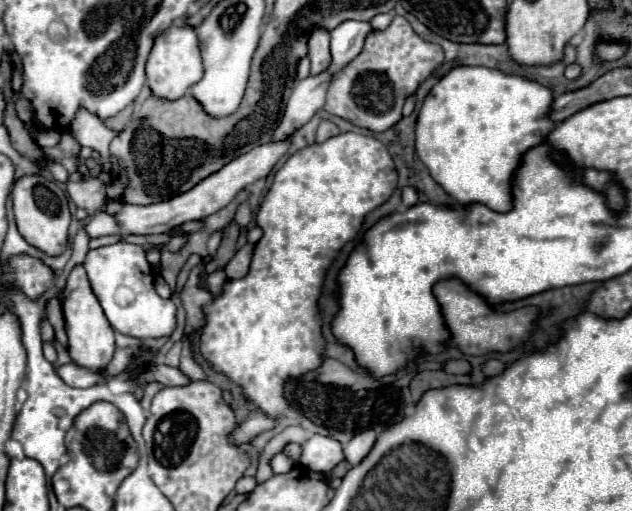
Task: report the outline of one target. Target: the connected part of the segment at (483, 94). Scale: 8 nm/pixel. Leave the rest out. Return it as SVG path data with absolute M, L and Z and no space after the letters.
M486 66L452 68L426 96L416 121L416 154L428 166L432 178L460 206L484 204L490 210L512 210L512 180L526 150L544 144L556 122L548 116L554 102L552 88L534 80L506 74Z

